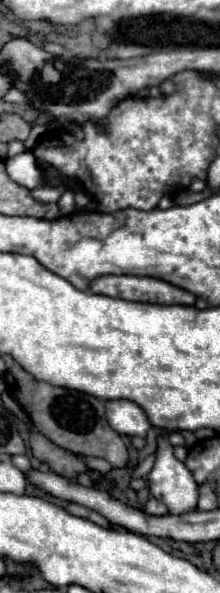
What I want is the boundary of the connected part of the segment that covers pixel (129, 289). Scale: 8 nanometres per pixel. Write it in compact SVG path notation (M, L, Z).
M116 274L98 276L90 282L90 292L122 298L122 300L150 302L150 304L176 302L176 304L192 306L196 300L194 294L182 288L174 288L170 282L164 282L160 278L148 278L148 276L116 276Z

